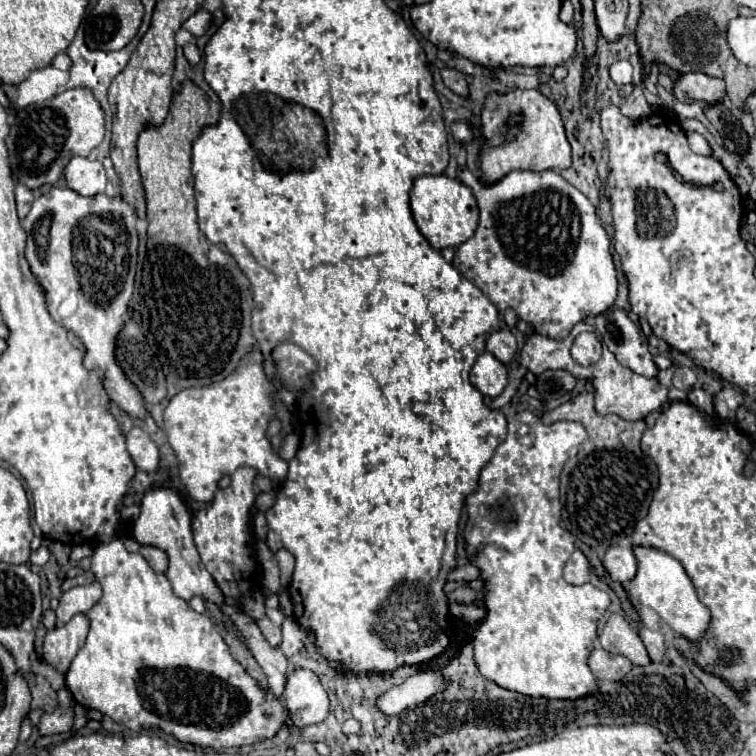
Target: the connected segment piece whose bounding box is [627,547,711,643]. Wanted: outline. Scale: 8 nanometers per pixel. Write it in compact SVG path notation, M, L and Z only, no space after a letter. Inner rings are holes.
M633 547L635 557L637 557L637 575L629 585L629 597L635 599L637 603L651 607L653 611L659 613L659 617L679 635L683 635L685 639L699 643L699 639L705 635L705 631L709 629L709 621L711 621L711 613L709 609L699 601L695 587L691 583L691 579L687 577L683 565L653 547Z

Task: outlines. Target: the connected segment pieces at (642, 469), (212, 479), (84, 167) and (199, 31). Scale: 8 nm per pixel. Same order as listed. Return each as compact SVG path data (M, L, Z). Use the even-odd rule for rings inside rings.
M579 393L569 403L561 405L553 411L547 411L543 415L543 423L553 423L553 421L581 421L589 433L589 441L581 447L581 453L575 455L573 459L569 459L563 467L563 473L561 473L561 517L563 517L565 527L579 541L583 541L587 547L617 545L621 539L629 537L635 529L635 523L647 515L653 493L659 487L657 467L655 467L653 459L649 459L639 447L639 439L645 431L645 423L643 421L629 423L617 415L597 415L593 393ZM625 429L633 431L633 439L627 445L621 443L621 439L619 439L619 433Z
M293 343L279 345L271 357L281 380L278 387L265 375L263 355L255 349L241 361L237 371L221 383L185 389L169 401L165 409L165 433L177 457L181 485L193 501L209 503L219 489L217 481L223 475L233 475L237 467L255 467L261 475L273 481L285 479L287 463L271 449L271 443L265 437L267 425L275 417L275 409L271 405L281 400L285 404L294 404L301 390L311 384L307 373L315 369L315 361Z
M73 157L65 169L65 179L69 189L85 197L105 193L105 185L107 185L103 165L97 159L91 161L87 157Z
M197 11L193 17L189 17L185 23L183 23L183 29L187 29L191 35L195 35L195 37L203 37L207 31L209 31L209 27L211 27L211 23L213 23L213 15L209 13L209 11Z

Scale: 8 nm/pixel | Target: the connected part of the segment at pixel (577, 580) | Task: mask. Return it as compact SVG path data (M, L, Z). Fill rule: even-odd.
M579 549L567 561L567 565L563 569L563 577L571 585L583 585L589 581L589 561Z

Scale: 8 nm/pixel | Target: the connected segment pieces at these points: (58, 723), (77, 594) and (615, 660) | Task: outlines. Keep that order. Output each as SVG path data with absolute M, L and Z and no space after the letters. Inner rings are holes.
M67 689L59 691L59 707L53 713L45 713L39 721L39 735L67 733L73 727L73 697Z
M95 581L91 585L79 585L79 587L73 587L69 591L65 591L59 599L59 607L57 607L57 623L55 627L61 627L65 625L73 615L77 613L83 613L83 611L89 611L99 599L101 599L101 585Z
M597 647L589 657L589 667L597 679L619 681L631 671L631 661L621 655L611 655L605 649Z

